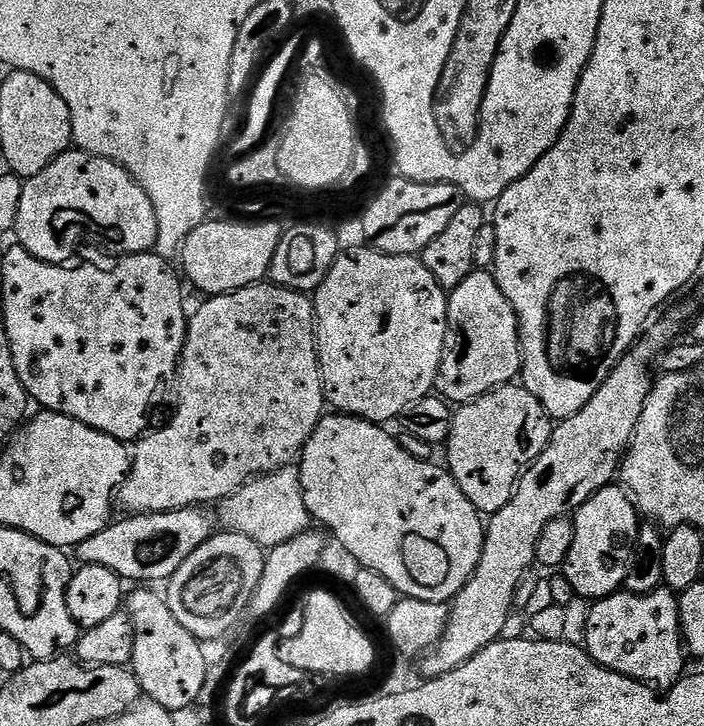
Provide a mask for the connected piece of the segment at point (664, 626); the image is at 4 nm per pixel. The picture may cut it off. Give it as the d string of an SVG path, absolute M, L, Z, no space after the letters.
M664 586L645 596L619 590L597 599L591 606L582 644L603 668L657 690L674 687L685 675L686 649L680 637L677 593Z

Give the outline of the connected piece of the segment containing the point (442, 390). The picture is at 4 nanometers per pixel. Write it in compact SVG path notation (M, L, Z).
M474 270L466 278L466 282L451 289L448 297L448 333L435 391L447 400L449 405L459 406L513 383L521 372L520 324L516 320L514 310L506 294L502 294L495 275L488 270Z

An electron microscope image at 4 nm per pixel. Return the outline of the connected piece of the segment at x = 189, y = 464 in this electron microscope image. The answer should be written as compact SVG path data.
M261 282L259 284L251 284L246 286L242 290L237 292L223 292L221 296L210 296L203 301L205 304L201 306L200 309L195 313L191 313L190 319L188 321L188 333L186 334L186 342L184 343L184 349L180 355L180 371L178 373L178 379L174 384L174 392L176 388L176 413L172 416L172 421L169 422L165 428L160 428L155 432L155 430L149 431L147 434L140 437L139 440L135 441L134 451L131 453L132 457L132 470L128 473L128 478L125 480L123 486L120 488L118 493L118 504L120 504L125 509L123 510L128 514L139 514L141 512L173 512L179 508L194 508L197 506L212 506L217 502L223 502L228 499L228 497L233 496L234 493L244 487L245 484L250 480L256 479L258 476L265 475L269 472L277 472L279 468L289 467L299 457L300 453L303 452L306 442L310 438L310 434L314 434L314 430L318 426L318 422L326 415L326 401L324 398L324 383L320 377L320 359L316 353L316 309L314 307L313 301L309 299L305 293L295 292L289 288L281 288L279 284L274 284L271 282Z

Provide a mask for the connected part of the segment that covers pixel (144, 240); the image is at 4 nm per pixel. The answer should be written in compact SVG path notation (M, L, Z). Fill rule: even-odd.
M69 150L63 152L56 160L50 162L50 166L46 166L46 170L42 170L42 174L34 174L24 180L24 189L22 190L22 202L18 205L18 222L14 229L14 236L17 236L19 247L25 248L27 252L34 258L38 258L47 264L67 265L68 260L76 252L76 244L80 244L83 240L89 240L92 244L101 244L104 248L116 252L120 256L133 256L139 252L151 252L156 247L156 239L158 238L158 218L154 214L154 206L150 202L150 198L146 198L146 190L142 190L142 186L138 186L138 182L132 175L122 166L118 166L114 162L110 162L101 156L91 156L89 152L79 150Z

